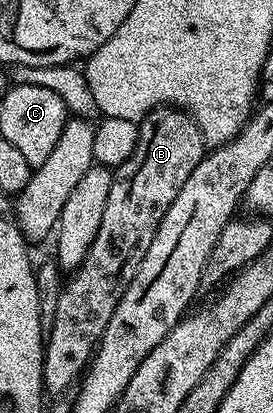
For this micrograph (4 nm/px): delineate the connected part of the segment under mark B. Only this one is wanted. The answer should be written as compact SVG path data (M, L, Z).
M155 107L143 119L138 120L139 136L136 148L127 160L113 171L113 185L109 189L109 201L105 201L105 213L101 213L101 229L93 237L83 265L76 267L67 287L59 291L59 300L55 303L55 316L49 319L49 334L43 349L43 385L48 396L59 395L66 387L71 388L87 370L99 339L105 333L105 325L109 325L109 317L113 317L113 309L117 309L117 301L125 293L131 279L137 273L149 245L153 245L153 237L169 209L181 193L181 185L189 181L189 173L197 169L204 157L205 144L203 134L197 124L186 111L178 107Z

